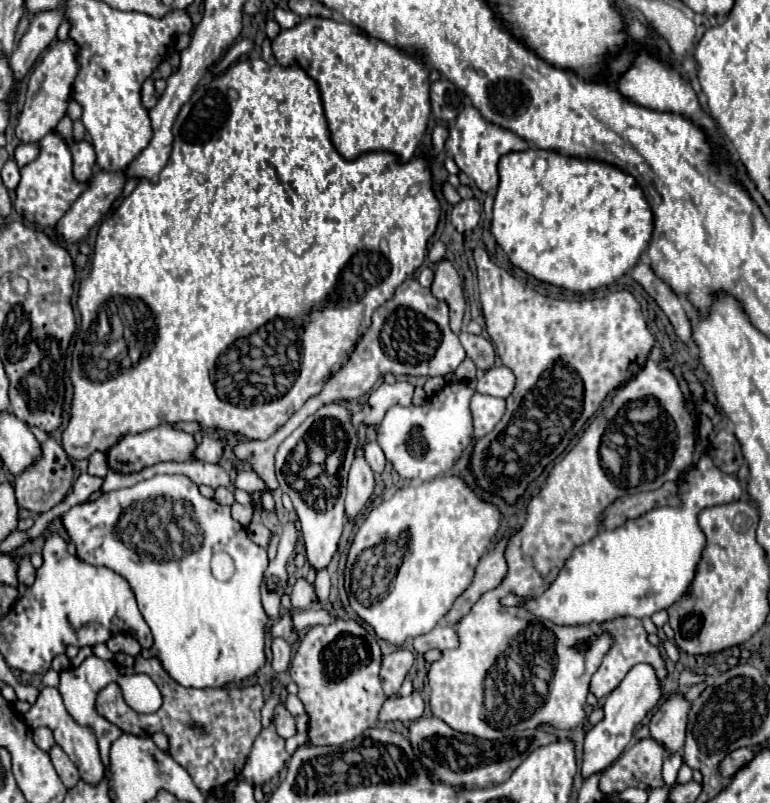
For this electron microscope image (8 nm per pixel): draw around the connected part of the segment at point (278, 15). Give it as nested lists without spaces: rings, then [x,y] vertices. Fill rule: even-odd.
[[[276,7],[276,9],[274,9],[274,19],[278,21],[278,25],[280,25],[282,29],[290,29],[292,25],[300,23],[300,17],[298,17],[296,13],[286,11],[286,9],[280,9],[280,7]]]

